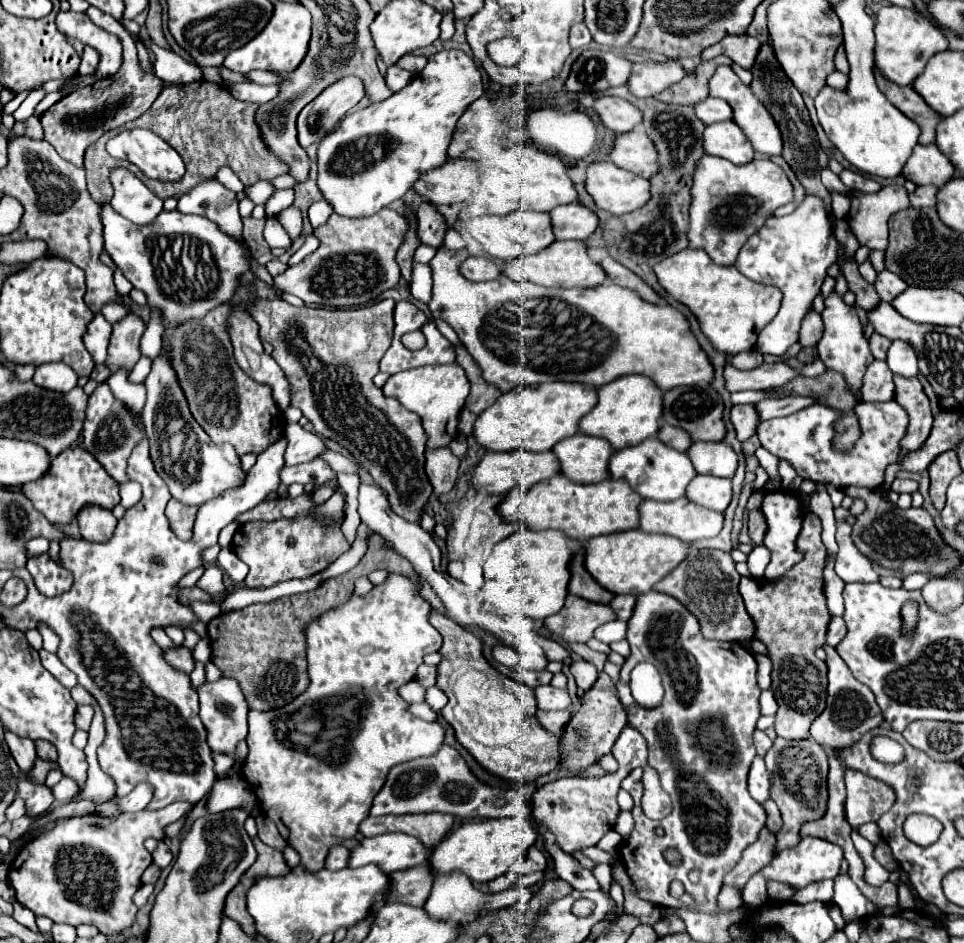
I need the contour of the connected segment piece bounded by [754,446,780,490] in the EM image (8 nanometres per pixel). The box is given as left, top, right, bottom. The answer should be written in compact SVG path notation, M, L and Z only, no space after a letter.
M762 446L754 452L754 456L758 458L758 462L760 462L760 466L768 472L768 476L770 476L770 480L774 480L774 484L772 486L768 486L770 490L772 488L778 488L778 480L780 480L780 476L778 476L778 472L776 472L776 464L778 464L778 458L774 456L774 454L770 454L768 450L764 450Z

